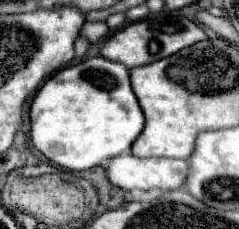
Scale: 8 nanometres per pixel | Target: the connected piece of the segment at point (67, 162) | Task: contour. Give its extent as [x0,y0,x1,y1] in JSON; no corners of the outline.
[31,57,145,171]

